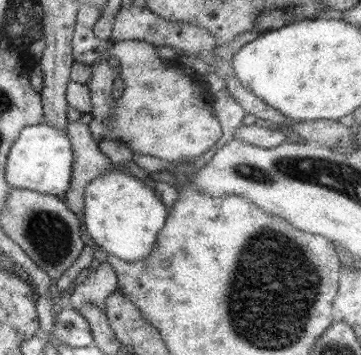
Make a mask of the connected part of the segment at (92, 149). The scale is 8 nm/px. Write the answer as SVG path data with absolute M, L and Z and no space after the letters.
M78 121L66 124L66 133L72 148L71 181L66 191L65 205L82 221L83 192L86 185L96 177L112 171L115 167L108 157L98 150L98 143L92 138L89 127Z

